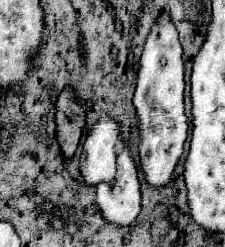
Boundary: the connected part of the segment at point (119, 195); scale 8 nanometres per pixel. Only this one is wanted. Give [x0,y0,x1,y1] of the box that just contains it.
[98,146,140,226]

